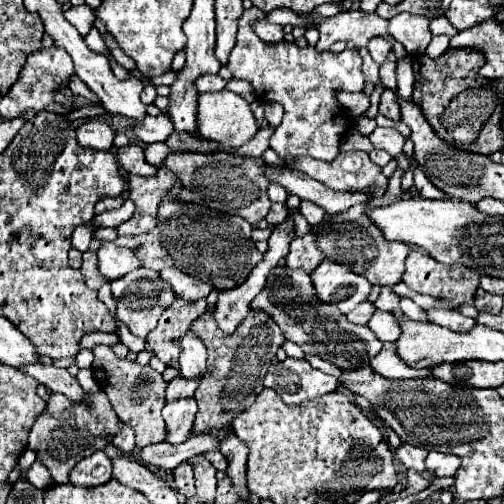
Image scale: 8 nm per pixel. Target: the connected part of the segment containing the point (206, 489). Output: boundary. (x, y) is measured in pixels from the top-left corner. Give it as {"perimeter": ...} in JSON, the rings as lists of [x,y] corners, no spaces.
{"perimeter":[[[197,454],[197,456],[189,458],[187,462],[193,466],[197,496],[203,498],[203,500],[213,500],[215,498],[215,488],[217,488],[215,466],[205,458],[205,454]]]}

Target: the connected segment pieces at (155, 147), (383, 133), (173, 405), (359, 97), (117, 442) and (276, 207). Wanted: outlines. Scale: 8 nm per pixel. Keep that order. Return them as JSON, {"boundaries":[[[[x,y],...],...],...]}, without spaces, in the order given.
{"boundaries":[[[[161,142],[159,144],[147,144],[145,146],[145,158],[147,158],[147,162],[153,164],[153,166],[161,166],[161,168],[163,168],[165,158],[169,154],[173,154],[173,152],[177,152],[177,150],[169,148],[167,144],[161,144]]],[[[375,128],[369,134],[369,140],[375,148],[387,150],[393,158],[403,150],[403,144],[405,144],[405,138],[395,128]]],[[[179,398],[167,402],[163,408],[163,418],[167,422],[167,442],[179,444],[191,436],[193,420],[197,414],[195,398]]],[[[339,92],[339,102],[343,104],[343,108],[347,110],[349,116],[361,116],[369,110],[369,96],[365,94],[343,94]]],[[[123,424],[123,430],[113,438],[113,446],[117,450],[121,450],[123,454],[131,454],[135,450],[135,438],[133,438],[133,430],[127,428],[127,424]]],[[[273,204],[265,220],[267,220],[269,224],[281,224],[285,218],[287,218],[287,208],[285,208],[285,204]]]]}

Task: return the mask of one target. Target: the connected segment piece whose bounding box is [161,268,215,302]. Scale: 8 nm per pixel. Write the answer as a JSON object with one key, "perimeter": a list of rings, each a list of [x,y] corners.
{"perimeter":[[[177,268],[161,270],[161,278],[165,278],[165,282],[171,284],[173,292],[185,302],[197,302],[199,298],[207,298],[215,290],[213,284],[197,280],[195,276],[189,276]]]}

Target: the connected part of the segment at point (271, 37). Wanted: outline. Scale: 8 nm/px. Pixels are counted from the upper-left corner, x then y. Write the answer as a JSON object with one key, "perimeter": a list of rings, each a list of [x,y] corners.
{"perimeter":[[[267,20],[259,22],[259,26],[255,26],[255,32],[265,42],[281,42],[283,40],[283,26],[273,24],[273,22],[267,22]]]}

